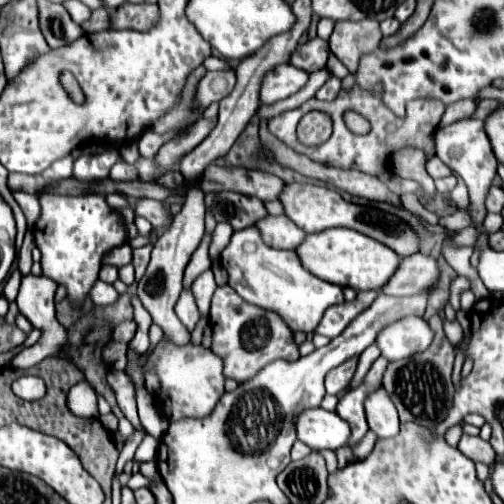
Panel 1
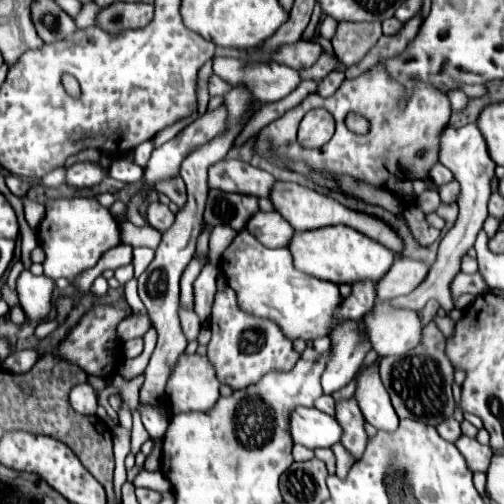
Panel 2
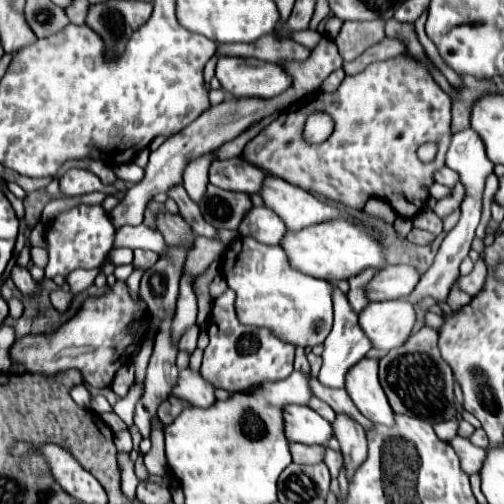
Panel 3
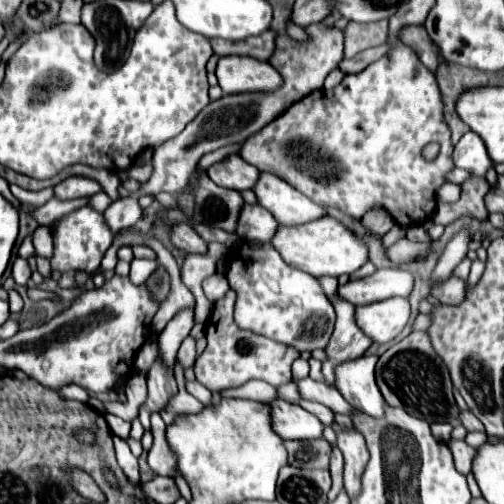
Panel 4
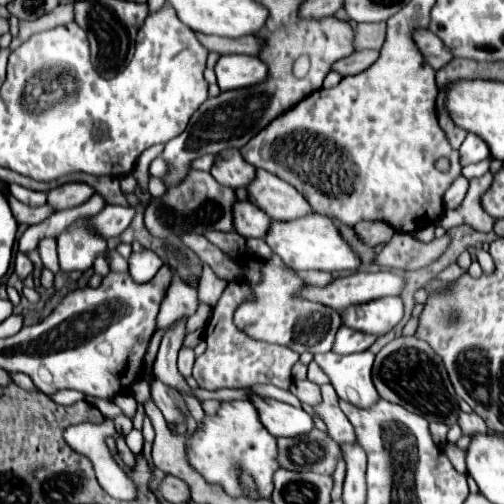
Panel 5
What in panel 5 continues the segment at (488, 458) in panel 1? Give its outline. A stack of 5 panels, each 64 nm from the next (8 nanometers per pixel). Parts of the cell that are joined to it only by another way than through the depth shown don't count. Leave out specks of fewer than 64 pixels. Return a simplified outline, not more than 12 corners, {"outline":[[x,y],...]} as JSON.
{"outline":[[446,444],[444,454],[458,472],[466,474],[464,450]]}

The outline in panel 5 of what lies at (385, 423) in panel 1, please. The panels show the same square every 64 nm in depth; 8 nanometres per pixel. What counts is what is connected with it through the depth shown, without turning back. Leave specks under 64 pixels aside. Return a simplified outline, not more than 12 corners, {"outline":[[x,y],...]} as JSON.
{"outline":[[370,350],[314,360],[342,400],[370,408],[380,400]]}

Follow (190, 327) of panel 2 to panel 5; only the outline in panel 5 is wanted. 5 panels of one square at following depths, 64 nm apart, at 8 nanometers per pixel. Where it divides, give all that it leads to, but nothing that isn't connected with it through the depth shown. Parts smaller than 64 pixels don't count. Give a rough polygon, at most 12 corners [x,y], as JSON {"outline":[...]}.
{"outline":[[182,348],[178,354],[178,370],[190,378],[194,366],[194,350]]}

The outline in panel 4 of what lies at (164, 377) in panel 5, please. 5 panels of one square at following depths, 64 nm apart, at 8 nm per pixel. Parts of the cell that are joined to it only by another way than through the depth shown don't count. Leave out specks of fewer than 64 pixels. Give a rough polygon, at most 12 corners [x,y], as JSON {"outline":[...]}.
{"outline":[[194,310],[176,314],[158,336],[160,362],[174,370],[176,352],[194,326]]}

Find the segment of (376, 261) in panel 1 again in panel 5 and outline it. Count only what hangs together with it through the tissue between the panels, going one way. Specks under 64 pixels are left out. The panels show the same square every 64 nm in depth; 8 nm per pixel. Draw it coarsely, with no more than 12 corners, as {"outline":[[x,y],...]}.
{"outline":[[320,214],[272,220],[264,240],[294,270],[352,270],[358,256]]}

